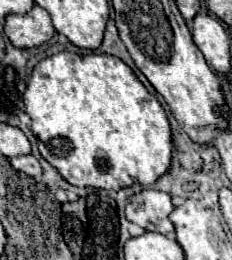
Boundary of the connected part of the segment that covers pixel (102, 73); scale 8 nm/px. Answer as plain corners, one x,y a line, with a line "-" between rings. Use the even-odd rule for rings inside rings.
58,52
40,60
32,70
32,78
24,92
24,104
42,158
48,160
72,186
100,190
128,188
138,182
150,186
168,172
172,162
172,132
166,112
156,96
152,96
136,74
116,56

